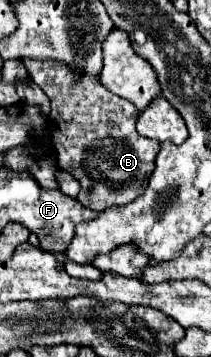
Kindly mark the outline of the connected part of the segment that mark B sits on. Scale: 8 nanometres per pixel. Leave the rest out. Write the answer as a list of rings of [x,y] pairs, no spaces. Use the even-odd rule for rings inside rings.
[[[28,58],[23,59],[23,63],[29,78],[45,94],[53,94],[49,96],[51,114],[47,128],[61,168],[81,184],[77,200],[93,210],[105,210],[109,206],[125,206],[141,196],[155,170],[159,142],[135,130],[139,110],[131,102],[109,94],[101,82],[89,82],[89,78],[77,82],[73,70],[64,63],[57,66],[53,61]]]

